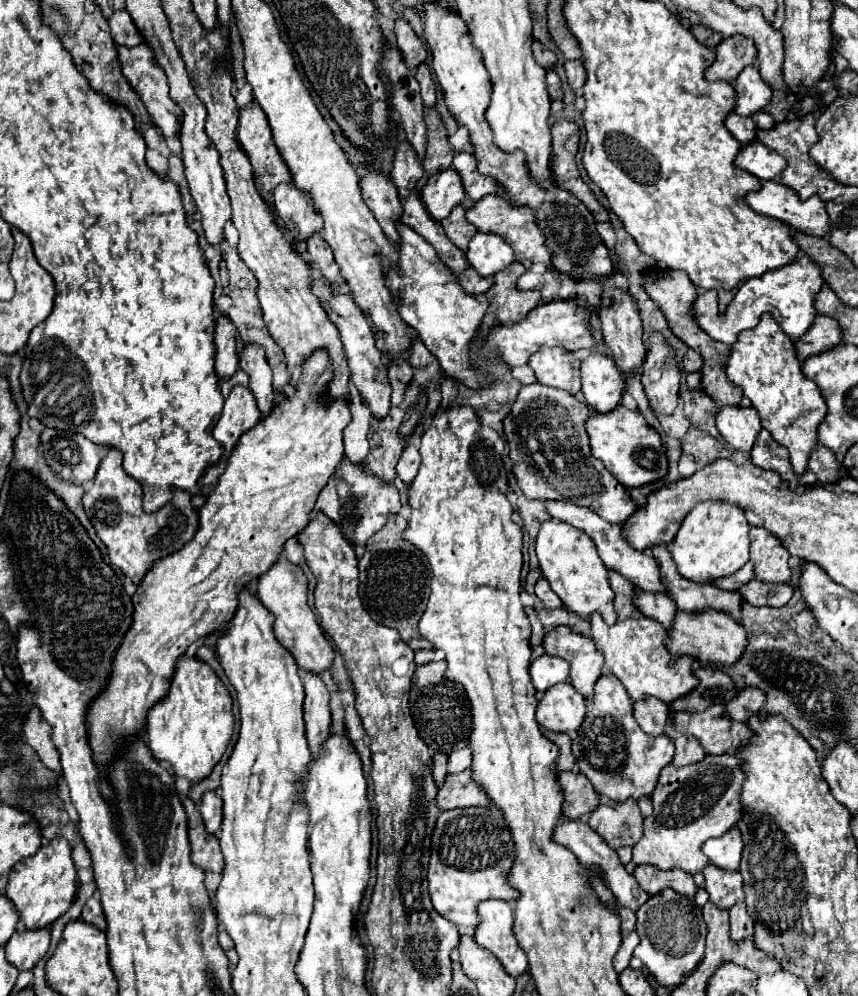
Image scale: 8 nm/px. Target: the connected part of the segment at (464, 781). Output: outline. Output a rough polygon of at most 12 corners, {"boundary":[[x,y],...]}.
{"boundary":[[470,770],[448,774],[436,794],[440,810],[488,806]]}

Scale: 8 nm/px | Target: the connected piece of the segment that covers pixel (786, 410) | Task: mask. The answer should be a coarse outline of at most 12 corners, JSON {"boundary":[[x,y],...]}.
{"boundary":[[772,316],[730,348],[728,380],[806,470],[826,416]]}

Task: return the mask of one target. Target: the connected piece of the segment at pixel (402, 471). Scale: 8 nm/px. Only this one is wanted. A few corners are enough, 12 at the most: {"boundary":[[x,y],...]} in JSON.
{"boundary":[[412,444],[402,450],[396,474],[402,482],[414,480],[420,454]]}

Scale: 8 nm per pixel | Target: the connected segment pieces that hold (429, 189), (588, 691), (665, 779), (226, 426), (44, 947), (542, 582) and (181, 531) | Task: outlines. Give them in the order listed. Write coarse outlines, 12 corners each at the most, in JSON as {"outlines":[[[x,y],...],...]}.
{"outlines":[[[454,168],[430,176],[422,202],[434,220],[462,204]],[[568,626],[546,632],[546,654],[570,662],[570,684],[592,698],[604,656]],[[734,754],[668,764],[632,862],[700,872],[742,816]],[[234,386],[212,430],[226,460],[260,422],[252,392]],[[18,928],[6,944],[6,958],[30,970],[48,952],[50,928]],[[546,578],[536,582],[536,596],[546,608],[562,608]],[[106,456],[84,510],[110,562],[134,584],[198,532],[192,496],[172,488],[158,512]]]}

